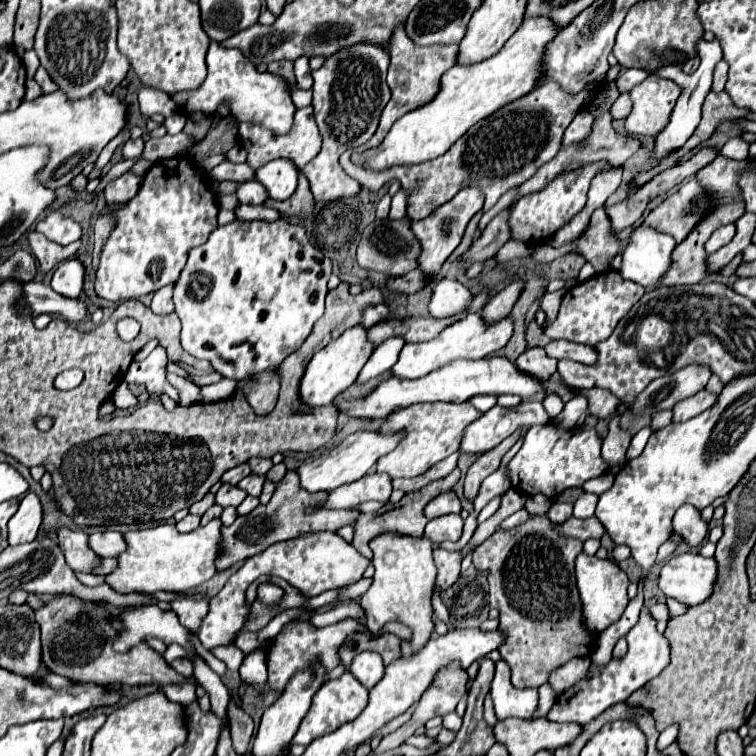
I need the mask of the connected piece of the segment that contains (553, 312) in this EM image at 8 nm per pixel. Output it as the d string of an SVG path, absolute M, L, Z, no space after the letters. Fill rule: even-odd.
M560 289L560 291L554 291L554 293L544 293L544 295L542 295L540 307L542 307L542 311L546 311L547 315L547 321L542 327L543 330L556 319L558 307L560 307L560 299L562 299L564 293L566 293L566 291Z

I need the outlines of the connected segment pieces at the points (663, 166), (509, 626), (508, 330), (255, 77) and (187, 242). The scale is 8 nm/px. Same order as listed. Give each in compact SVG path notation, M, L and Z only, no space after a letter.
M710 91L704 105L702 105L702 121L700 125L696 127L694 135L686 141L686 145L682 149L678 149L676 153L672 153L668 159L662 159L660 165L656 165L654 169L650 171L642 171L642 173L636 173L634 179L636 179L636 185L646 185L652 177L656 177L658 173L674 167L676 163L680 163L680 159L692 151L694 147L698 147L700 143L704 143L720 123L728 123L728 121L734 121L738 117L744 117L748 111L744 109L738 109L738 107L732 107L732 101L728 101L728 97L724 97L724 91L722 93L714 93Z
M536 514L510 531L498 529L480 547L476 547L472 555L474 567L488 573L490 607L500 611L500 629L508 633L506 643L498 651L510 665L512 685L516 687L540 687L548 681L548 673L552 669L564 665L572 657L588 657L594 651L596 637L590 635L582 625L582 605L574 577L574 559L580 551L580 539L564 537L564 533L552 525L546 514Z
M470 313L462 321L446 327L438 337L434 337L430 341L406 343L400 353L398 363L392 367L392 375L404 377L404 379L418 379L418 377L432 373L432 369L438 369L454 359L484 359L484 357L496 353L498 349L502 349L510 341L512 331L514 331L512 317L504 317L498 323L490 325L490 323L484 323L480 313Z
M214 41L210 43L208 53L206 53L206 65L208 65L208 77L200 89L172 95L172 99L182 109L186 109L188 113L200 111L200 113L212 115L216 113L216 107L222 101L228 101L230 111L232 115L238 117L238 121L258 123L274 133L288 133L296 107L292 105L288 83L282 77L272 75L268 71L258 73L256 67L240 53L240 49L228 49Z
M172 159L154 165L138 195L118 209L118 223L110 233L100 267L96 271L96 295L120 303L154 293L180 277L192 247L204 245L218 227L216 195L204 183L202 171L188 159Z

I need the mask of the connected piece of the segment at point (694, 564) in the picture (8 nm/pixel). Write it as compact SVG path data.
M684 553L672 557L660 571L658 587L666 597L684 605L698 605L712 593L716 581L716 561L700 553Z

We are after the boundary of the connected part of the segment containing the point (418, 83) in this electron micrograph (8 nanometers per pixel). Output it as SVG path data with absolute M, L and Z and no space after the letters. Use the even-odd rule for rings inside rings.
M402 25L396 27L392 45L390 45L390 69L388 69L388 85L392 91L392 99L388 101L388 105L382 111L378 131L360 149L372 149L372 147L380 145L382 139L386 137L386 131L390 131L390 127L396 119L400 119L404 113L418 109L420 105L426 105L428 101L432 101L432 97L436 97L436 93L440 89L440 77L444 75L444 71L448 71L450 67L456 65L456 53L458 53L458 43L428 45L428 47L412 45L412 39L404 33L404 27Z

